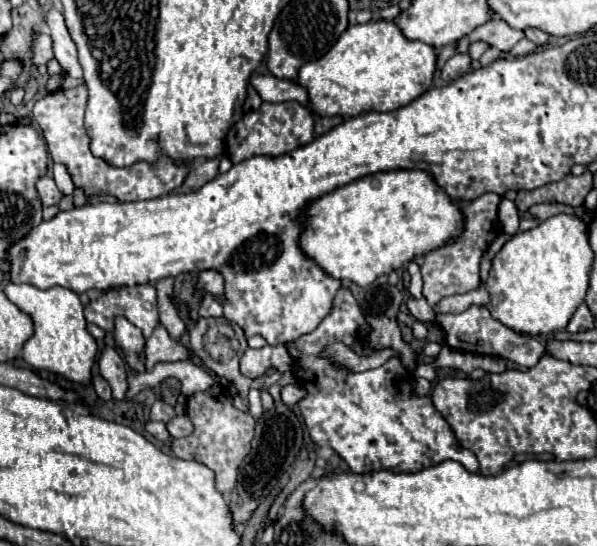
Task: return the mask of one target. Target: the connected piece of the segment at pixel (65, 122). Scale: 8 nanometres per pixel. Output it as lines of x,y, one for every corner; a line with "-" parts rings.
78,86
72,90
56,90
40,98
34,106
34,120
42,126
48,152
54,162
60,162
68,168
68,174
76,188
82,188
86,198
92,196
114,196
118,202
130,200
148,200
164,196
176,190
184,176
192,170
186,164
172,164
166,156
152,164
134,164
132,168
108,168
104,160
96,160
90,152
90,140
84,128
84,108
86,108
86,88

